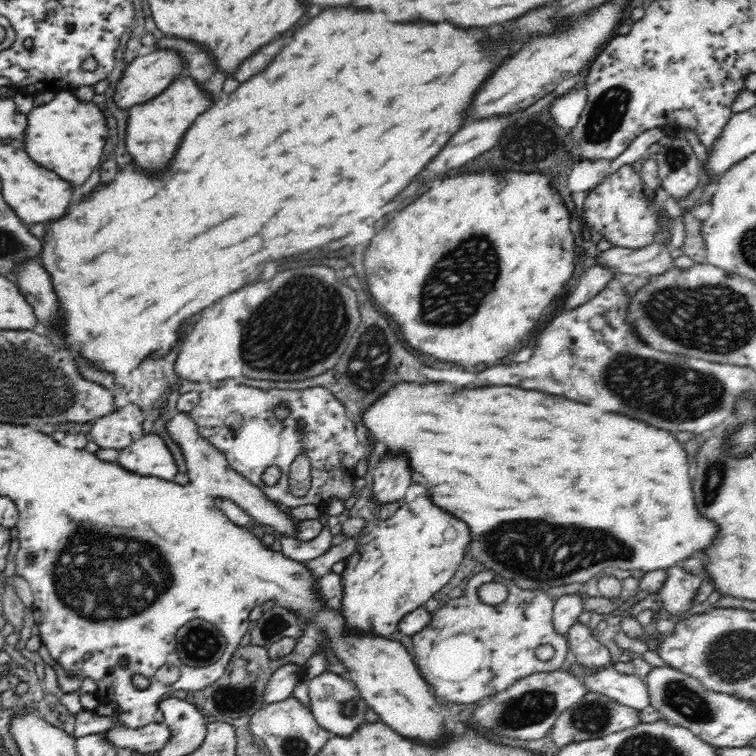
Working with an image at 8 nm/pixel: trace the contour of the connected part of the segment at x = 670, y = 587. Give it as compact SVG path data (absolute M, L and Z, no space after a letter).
M680 565L667 569L667 578L660 588L659 595L664 603L663 609L670 614L681 614L691 608L692 599L703 580L682 570Z

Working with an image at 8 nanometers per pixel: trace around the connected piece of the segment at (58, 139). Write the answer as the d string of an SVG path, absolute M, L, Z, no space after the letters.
M60 91L55 98L36 106L26 114L26 130L21 147L36 165L55 172L72 187L80 186L102 158L104 138L108 135L103 114L92 102L81 104L70 91Z

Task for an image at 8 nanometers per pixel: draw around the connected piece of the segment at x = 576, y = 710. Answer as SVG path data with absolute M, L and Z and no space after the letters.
M586 691L579 701L571 705L557 717L550 729L552 740L558 747L574 741L604 738L605 735L622 732L628 728L636 728L643 724L640 710L635 710L594 691Z

